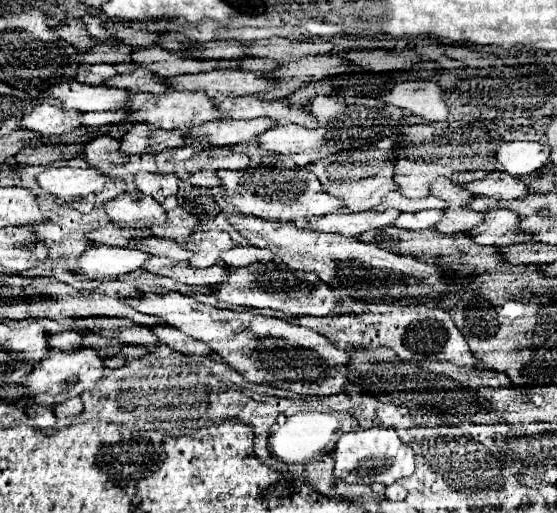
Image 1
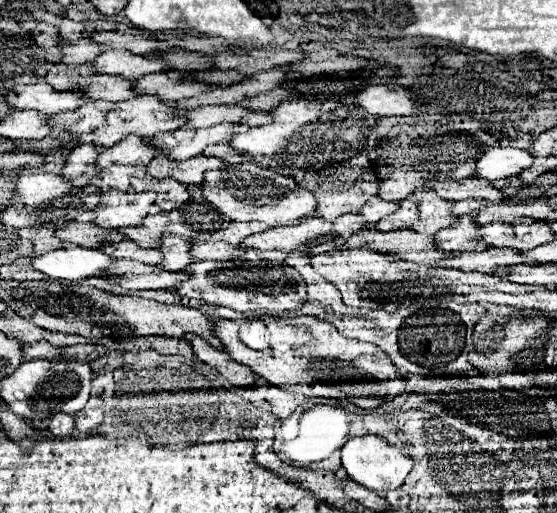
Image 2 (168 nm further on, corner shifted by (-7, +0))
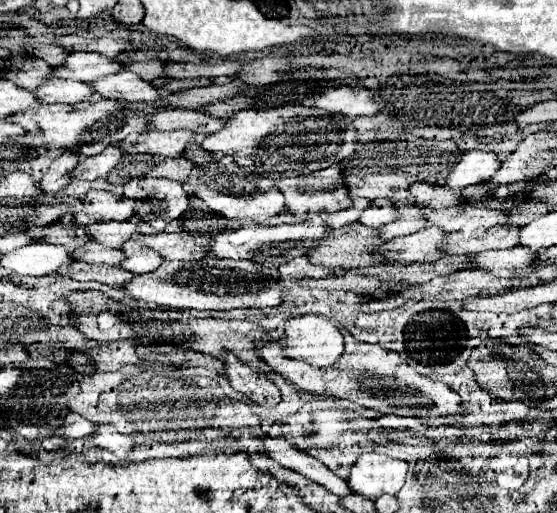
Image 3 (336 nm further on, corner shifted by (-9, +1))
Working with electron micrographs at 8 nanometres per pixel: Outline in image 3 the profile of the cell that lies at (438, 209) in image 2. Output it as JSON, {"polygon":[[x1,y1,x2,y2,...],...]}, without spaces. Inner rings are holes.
{"polygon":[[404,205,400,209,400,219,380,227,378,233,380,233,382,239,390,241,394,237,404,237,404,235,416,233,416,231,428,227,428,225,430,223,424,219,424,207,420,207,420,205]]}

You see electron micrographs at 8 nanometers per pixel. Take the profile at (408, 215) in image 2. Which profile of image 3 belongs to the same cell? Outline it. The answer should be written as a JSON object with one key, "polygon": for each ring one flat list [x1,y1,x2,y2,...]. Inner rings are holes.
{"polygon":[[370,205,362,215,360,215,360,223,372,229,384,227,386,223,392,223,394,219,398,219,398,207,396,205,384,205,384,207,376,207]]}

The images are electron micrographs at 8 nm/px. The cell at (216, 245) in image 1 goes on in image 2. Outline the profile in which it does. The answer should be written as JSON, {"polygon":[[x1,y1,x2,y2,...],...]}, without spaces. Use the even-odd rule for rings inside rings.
{"polygon":[[162,236,156,248,162,252,162,262,158,264,158,268,162,268,162,270,180,272,192,262,192,256,188,252,190,240,186,240,186,238]]}

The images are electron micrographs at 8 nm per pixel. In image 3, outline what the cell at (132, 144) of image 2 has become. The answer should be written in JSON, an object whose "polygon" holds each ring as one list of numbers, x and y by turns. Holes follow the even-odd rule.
{"polygon":[[112,145,112,147,106,147,100,155,92,155,80,161,72,173,78,179,92,181,98,177,106,177,122,159,124,159,124,151,118,145]]}

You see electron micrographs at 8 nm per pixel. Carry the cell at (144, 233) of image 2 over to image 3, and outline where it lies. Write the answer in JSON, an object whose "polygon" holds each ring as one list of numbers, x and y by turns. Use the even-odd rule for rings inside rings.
{"polygon":[[106,221,106,223,96,223,86,229,96,241,120,249,122,243,130,241,134,233,138,231,138,223,132,221]]}

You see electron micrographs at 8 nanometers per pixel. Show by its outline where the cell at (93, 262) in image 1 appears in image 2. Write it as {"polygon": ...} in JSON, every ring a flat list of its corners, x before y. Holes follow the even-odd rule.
{"polygon":[[64,246,28,260,28,264,46,274,50,280,84,280,96,276,98,270,104,270,114,262,100,250,80,248,80,246]]}

